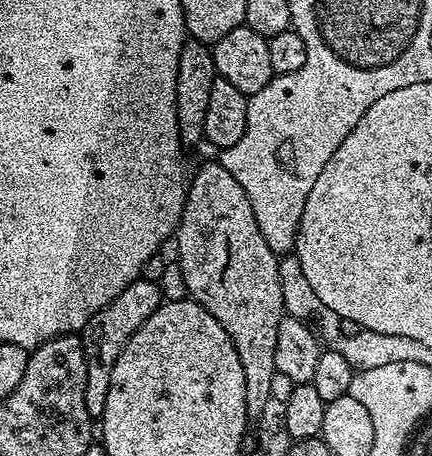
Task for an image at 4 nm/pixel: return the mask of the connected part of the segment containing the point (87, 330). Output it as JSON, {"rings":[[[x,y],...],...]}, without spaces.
{"rings":[[[145,280],[131,282],[119,296],[107,303],[107,307],[103,307],[103,311],[95,314],[79,334],[87,361],[85,406],[94,419],[100,419],[103,407],[107,407],[107,387],[111,387],[111,371],[115,367],[115,359],[119,359],[127,339],[131,339],[131,335],[135,335],[135,331],[139,331],[139,327],[143,327],[145,320],[163,303],[160,287],[153,281]]]}

